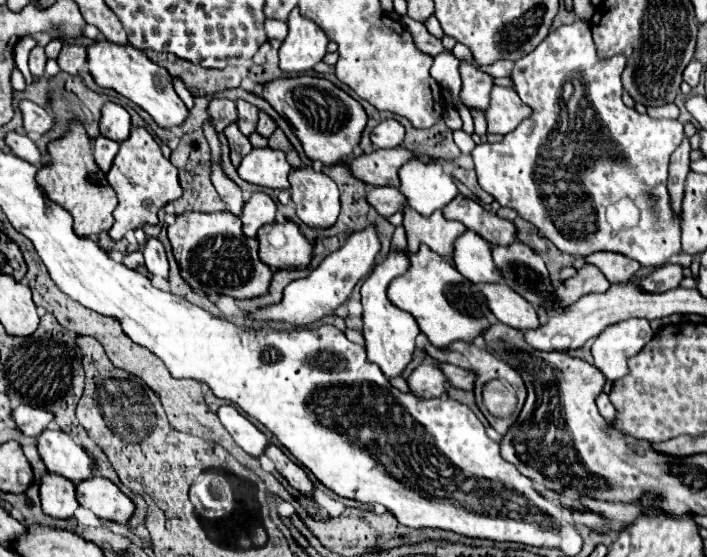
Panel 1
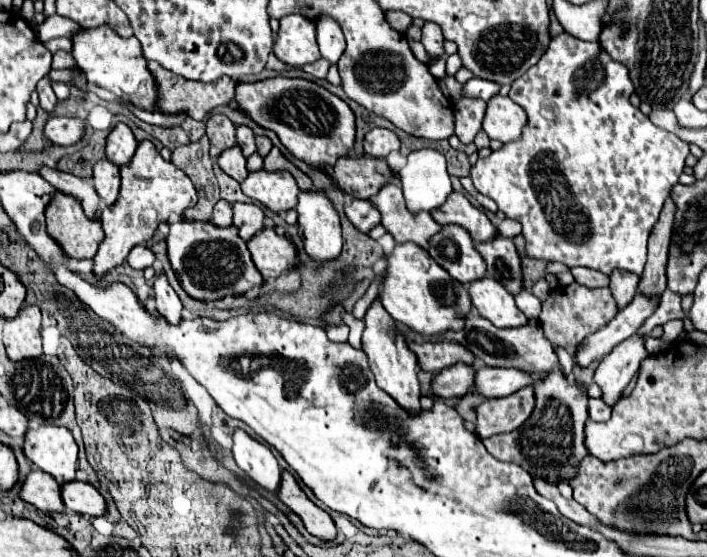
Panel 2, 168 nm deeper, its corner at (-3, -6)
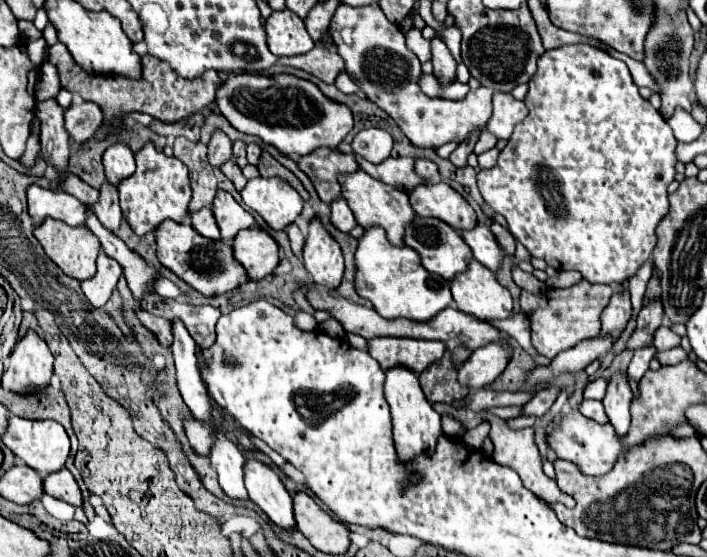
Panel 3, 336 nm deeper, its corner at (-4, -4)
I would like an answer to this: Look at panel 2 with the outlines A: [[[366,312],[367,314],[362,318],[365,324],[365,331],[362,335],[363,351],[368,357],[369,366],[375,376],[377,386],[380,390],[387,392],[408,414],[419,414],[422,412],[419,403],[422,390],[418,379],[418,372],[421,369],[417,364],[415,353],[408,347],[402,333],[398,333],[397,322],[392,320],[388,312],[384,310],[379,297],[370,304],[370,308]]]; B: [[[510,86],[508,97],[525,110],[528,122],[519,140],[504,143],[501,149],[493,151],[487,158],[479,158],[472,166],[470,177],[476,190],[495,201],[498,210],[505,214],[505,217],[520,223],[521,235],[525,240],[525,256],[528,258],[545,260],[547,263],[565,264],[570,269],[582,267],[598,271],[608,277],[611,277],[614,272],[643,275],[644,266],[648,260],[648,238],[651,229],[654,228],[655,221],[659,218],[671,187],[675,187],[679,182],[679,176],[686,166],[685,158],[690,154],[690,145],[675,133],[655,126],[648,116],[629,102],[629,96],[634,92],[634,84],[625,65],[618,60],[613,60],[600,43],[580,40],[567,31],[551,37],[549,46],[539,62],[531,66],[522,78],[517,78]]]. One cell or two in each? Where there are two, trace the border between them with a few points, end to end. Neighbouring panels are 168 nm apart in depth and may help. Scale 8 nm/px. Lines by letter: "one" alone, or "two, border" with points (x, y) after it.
A: one
B: one

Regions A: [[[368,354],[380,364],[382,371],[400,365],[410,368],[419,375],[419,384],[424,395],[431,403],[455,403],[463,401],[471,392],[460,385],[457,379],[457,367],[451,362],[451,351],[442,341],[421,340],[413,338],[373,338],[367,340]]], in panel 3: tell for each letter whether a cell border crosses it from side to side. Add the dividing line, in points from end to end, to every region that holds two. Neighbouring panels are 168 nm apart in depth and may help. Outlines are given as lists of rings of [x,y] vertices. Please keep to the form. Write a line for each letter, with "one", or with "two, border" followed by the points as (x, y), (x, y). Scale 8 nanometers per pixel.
A: two, border (447, 349), (439, 359), (428, 365), (418, 374)

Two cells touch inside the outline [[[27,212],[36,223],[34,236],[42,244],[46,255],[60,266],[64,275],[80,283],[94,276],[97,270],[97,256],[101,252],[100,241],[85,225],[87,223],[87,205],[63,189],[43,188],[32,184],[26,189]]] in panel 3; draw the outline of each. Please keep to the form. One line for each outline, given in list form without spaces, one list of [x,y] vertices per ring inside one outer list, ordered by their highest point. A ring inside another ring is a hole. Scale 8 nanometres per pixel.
[[[34,183],[26,189],[26,199],[28,215],[36,224],[46,217],[73,227],[87,223],[87,205],[58,187],[50,190]]]
[[[46,217],[44,221],[36,224],[34,236],[42,244],[46,255],[64,271],[64,275],[70,276],[82,283],[83,280],[87,280],[87,278],[94,276],[96,273],[97,256],[101,252],[101,244],[86,225],[73,227],[62,222],[62,220]]]

